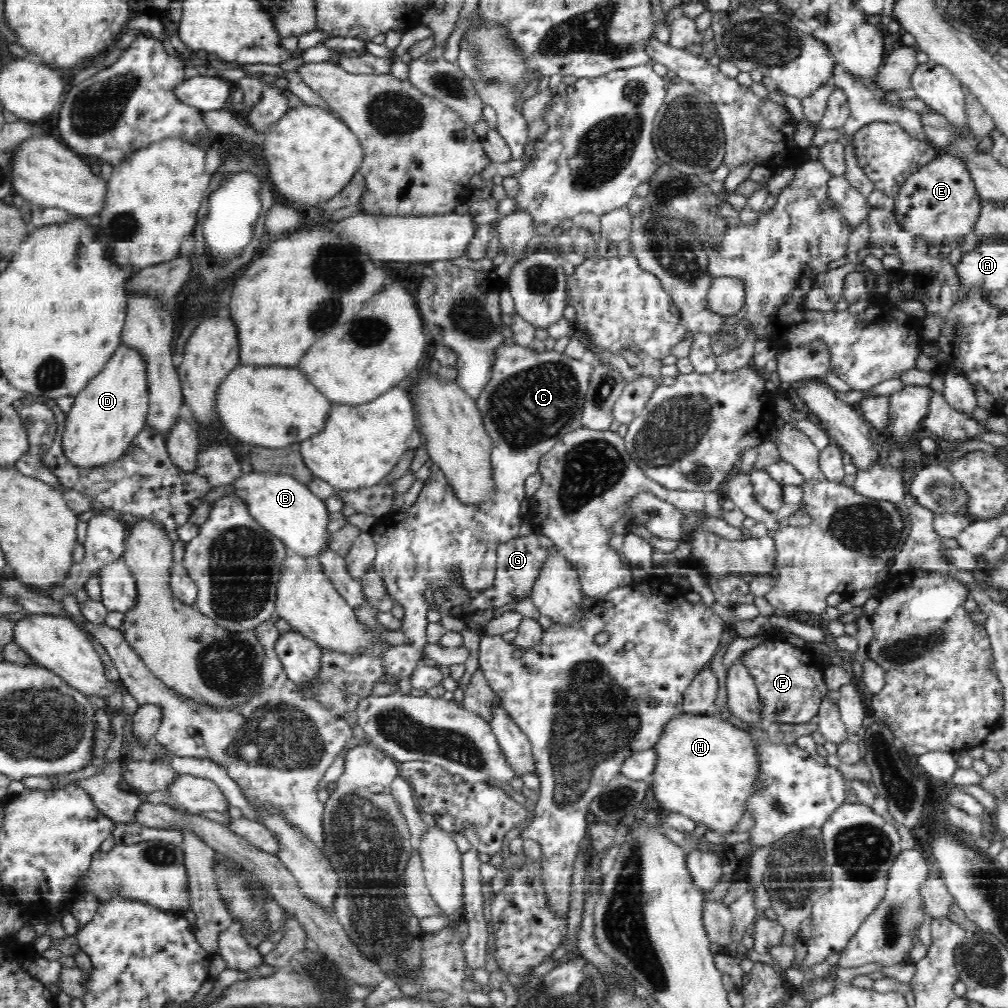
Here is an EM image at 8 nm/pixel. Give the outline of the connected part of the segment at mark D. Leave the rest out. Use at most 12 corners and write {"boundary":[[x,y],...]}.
{"boundary":[[122,338],[74,395],[63,448],[104,464],[151,408],[143,350]]}

